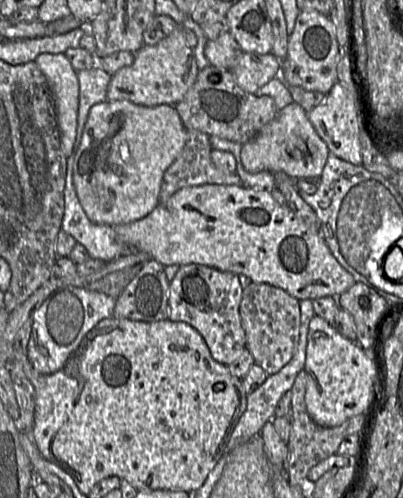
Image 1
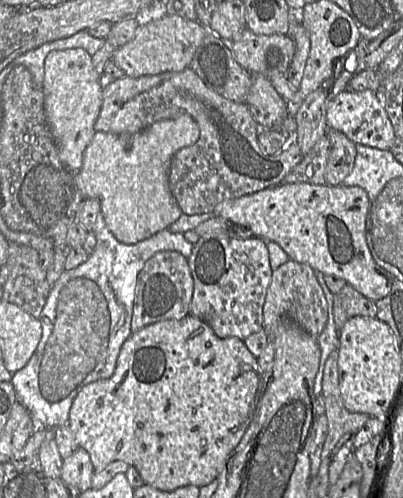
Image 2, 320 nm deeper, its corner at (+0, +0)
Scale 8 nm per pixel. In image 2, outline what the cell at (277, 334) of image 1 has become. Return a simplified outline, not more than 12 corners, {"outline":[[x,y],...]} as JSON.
{"outline":[[289,259],[273,271],[263,329],[288,317],[317,338],[328,306],[314,269]]}

